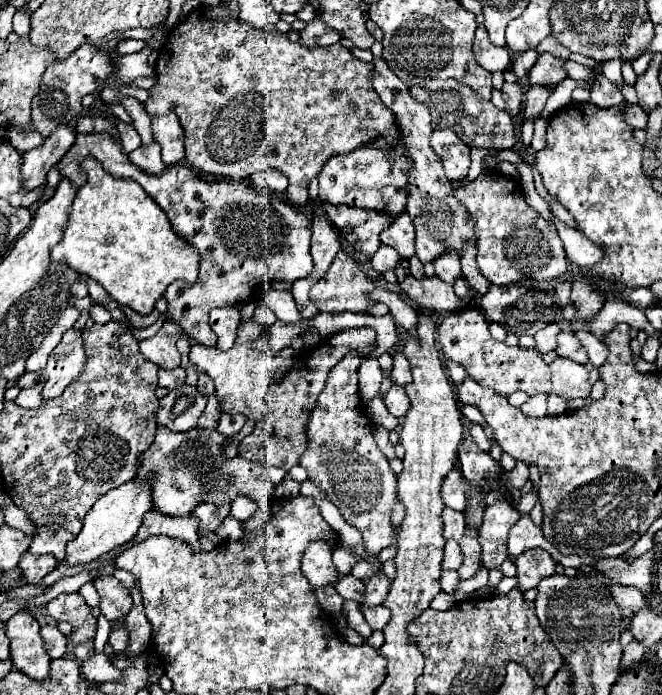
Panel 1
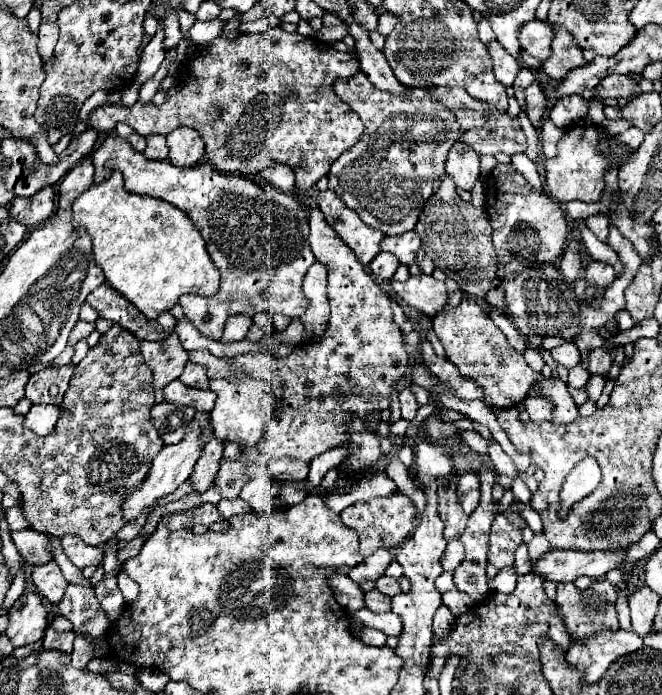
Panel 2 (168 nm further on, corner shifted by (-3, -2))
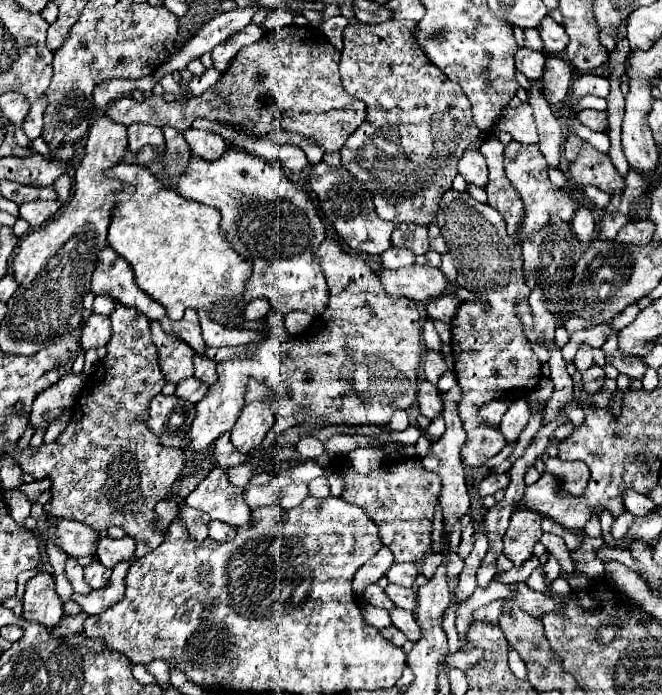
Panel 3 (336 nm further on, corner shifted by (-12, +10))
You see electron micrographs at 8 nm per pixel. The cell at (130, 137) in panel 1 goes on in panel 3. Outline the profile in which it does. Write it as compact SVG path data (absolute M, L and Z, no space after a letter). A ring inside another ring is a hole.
M130 124L128 126L128 146L132 152L138 152L142 146L154 146L158 152L164 152L162 128L148 124Z

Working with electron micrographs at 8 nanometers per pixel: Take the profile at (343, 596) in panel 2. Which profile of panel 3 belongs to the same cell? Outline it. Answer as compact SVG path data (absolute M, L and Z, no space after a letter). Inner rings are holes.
M370 584L370 588L366 588L362 594L360 594L360 602L368 602L372 606L378 606L378 608L386 608L390 610L394 604L388 600L388 596L384 594L384 590L376 584Z

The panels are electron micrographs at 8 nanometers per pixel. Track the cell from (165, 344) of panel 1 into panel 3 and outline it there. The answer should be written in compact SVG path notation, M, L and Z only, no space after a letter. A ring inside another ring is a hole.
M150 322L150 328L152 328L152 342L158 348L158 364L160 364L160 370L164 372L166 380L176 384L178 380L192 376L194 350L178 336L166 334L162 330L160 322Z

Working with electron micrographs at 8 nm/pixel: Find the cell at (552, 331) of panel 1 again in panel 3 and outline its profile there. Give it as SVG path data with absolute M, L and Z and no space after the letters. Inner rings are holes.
M580 344L578 352L574 356L574 364L576 364L578 370L586 370L588 366L594 364L594 360L592 360L592 348L588 344Z

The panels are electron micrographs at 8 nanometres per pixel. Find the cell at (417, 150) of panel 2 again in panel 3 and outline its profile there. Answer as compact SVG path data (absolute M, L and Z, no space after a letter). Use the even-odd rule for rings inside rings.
M388 20L388 22L382 22L382 24L348 24L344 28L344 50L342 50L342 60L340 60L340 76L342 76L342 86L348 94L356 96L358 100L362 100L366 104L366 120L360 124L360 128L356 128L356 132L348 138L346 146L342 148L340 156L342 156L342 166L360 182L364 184L370 184L372 186L372 200L374 200L374 206L376 206L376 214L384 220L390 220L390 222L414 222L414 224L424 224L428 226L430 222L434 222L436 218L436 210L438 210L438 202L440 202L440 196L452 188L452 180L454 176L458 174L456 170L456 164L458 160L462 158L462 154L468 150L468 148L480 148L482 140L484 140L484 134L480 132L480 128L476 128L474 120L472 120L472 110L470 110L470 104L468 104L468 98L464 96L462 88L448 80L448 76L444 76L444 72L440 72L434 64L428 62L428 58L424 56L424 52L414 44L412 40L412 32L416 28L416 22L412 20Z

